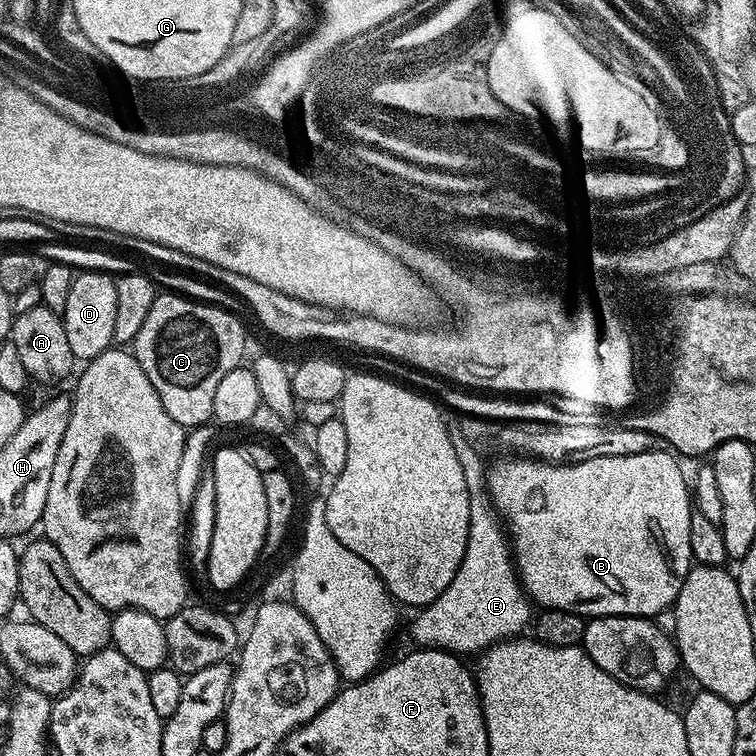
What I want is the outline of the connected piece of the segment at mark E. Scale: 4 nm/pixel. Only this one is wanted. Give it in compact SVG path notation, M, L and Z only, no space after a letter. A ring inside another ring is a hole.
M466 546L466 554L462 554L462 566L458 566L458 574L454 574L450 586L446 586L446 590L442 590L434 602L413 615L416 616L412 620L412 640L416 643L413 645L420 648L442 648L446 652L457 654L479 654L493 648L501 640L519 637L523 633L520 631L527 624L529 627L533 623L534 605L528 599L528 593L524 591L516 570L510 570L510 561L513 559L513 554L506 554L506 570L500 572L500 566L480 566L480 552L470 552L470 546Z

